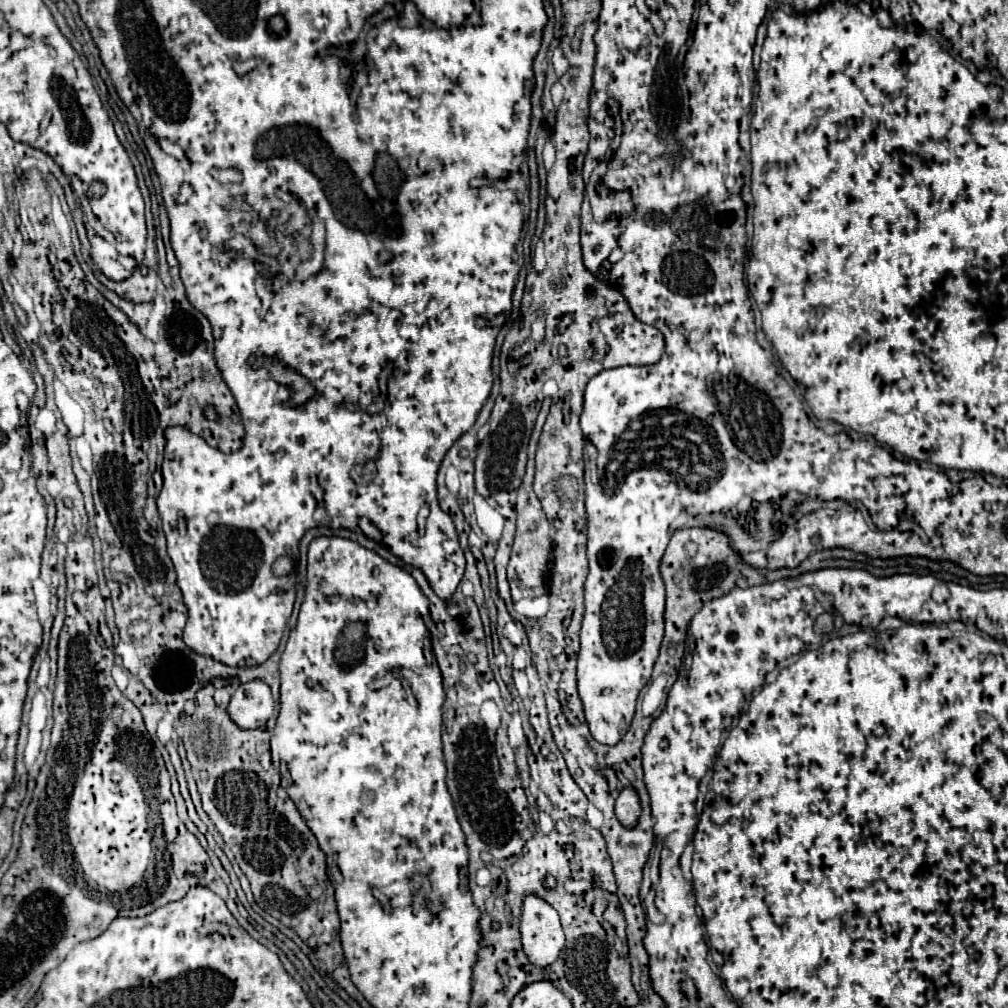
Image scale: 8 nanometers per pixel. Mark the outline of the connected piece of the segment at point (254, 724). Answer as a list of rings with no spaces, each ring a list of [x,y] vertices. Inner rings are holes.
[[[230,702],[228,712],[230,718],[240,728],[260,728],[266,724],[274,710],[274,702]]]

